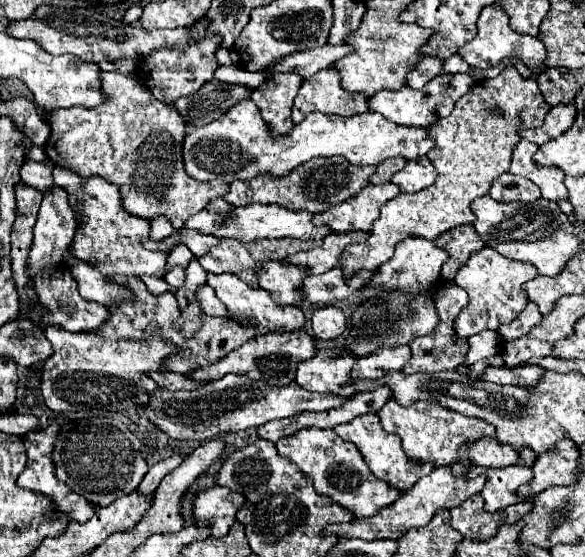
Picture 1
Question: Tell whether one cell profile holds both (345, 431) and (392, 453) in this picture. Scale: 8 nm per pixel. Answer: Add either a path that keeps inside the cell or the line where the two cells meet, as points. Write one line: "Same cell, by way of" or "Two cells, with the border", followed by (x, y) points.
Same cell, by way of (386, 446)

